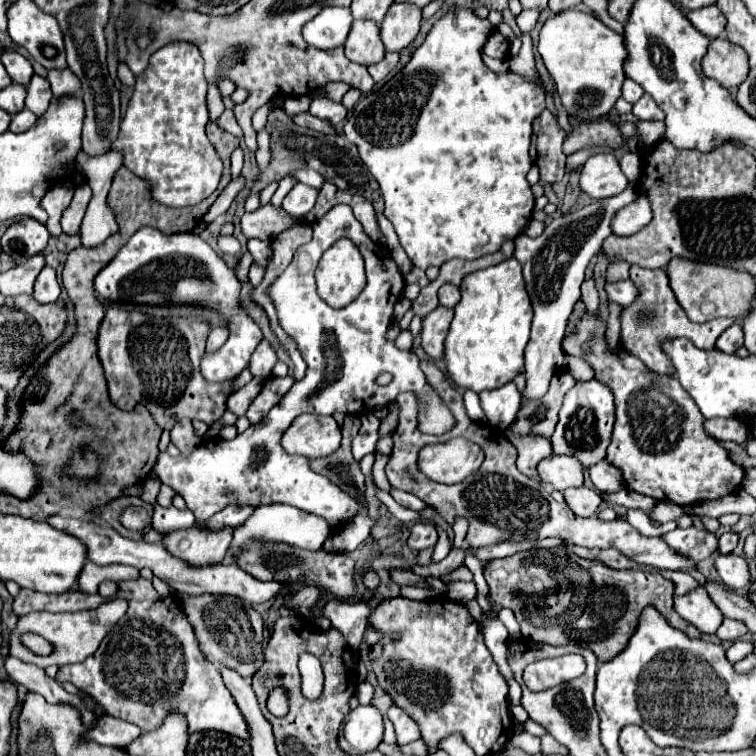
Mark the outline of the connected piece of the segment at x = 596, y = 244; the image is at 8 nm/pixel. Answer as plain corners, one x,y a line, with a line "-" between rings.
628,182
624,192
592,202
568,216
552,220
544,234
538,238
528,238
520,234
516,242
514,258
522,264
526,290
530,294
534,306
534,320
532,320
532,336
526,346
526,388
522,398
540,398
548,390
550,378
562,370
564,352
562,352
562,338
566,330
566,322
574,310
574,304
580,300
580,284
584,280
584,272
592,256
596,256
602,248
602,242
612,234
612,220
616,212
638,198
638,182

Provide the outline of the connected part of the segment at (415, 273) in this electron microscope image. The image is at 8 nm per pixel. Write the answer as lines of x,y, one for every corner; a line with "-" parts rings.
414,267
411,272
404,276
406,283
418,283
421,288
427,286
430,280
425,275
425,271

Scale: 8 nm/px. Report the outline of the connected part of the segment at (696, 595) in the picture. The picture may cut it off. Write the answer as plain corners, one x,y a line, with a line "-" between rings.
698,586
684,596
674,596
674,610
688,622
692,622
702,634
716,634
724,614
710,600
708,592

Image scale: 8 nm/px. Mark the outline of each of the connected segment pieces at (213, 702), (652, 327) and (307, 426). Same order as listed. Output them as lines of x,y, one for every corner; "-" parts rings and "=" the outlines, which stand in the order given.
144,578
120,582
120,590
116,596
128,602
128,612
124,614
124,618
116,624
116,628
110,632
106,642
102,642
102,646
90,658
86,658
82,664
60,666
58,680
62,684
72,682
80,690
96,698
110,716
134,722
146,732
160,726
168,712
184,712
188,718
188,732
222,730
226,734
250,740
248,722
244,720
240,708
232,700
232,694
224,686
218,668
208,658
204,658
194,628
186,620
180,602
176,602
176,598
162,598
154,590
152,582
=
632,266
630,270
630,278
632,282
638,286
640,296
636,300
634,306
628,306
622,310
622,346
632,352
634,356
638,356
652,372
660,372
660,374
674,374
670,360
666,358
666,354
660,350
660,342
664,338
688,338
692,340
698,348
714,348
718,336
730,326
734,324
732,318
716,318
712,322
704,322
704,324
696,324
690,322
686,312
680,308
680,304
676,302
674,292
668,286
668,276
662,270
648,270
648,268
640,268
640,266
=
302,414
284,432
282,446
288,454
320,458
336,452
340,438
340,426
332,416

